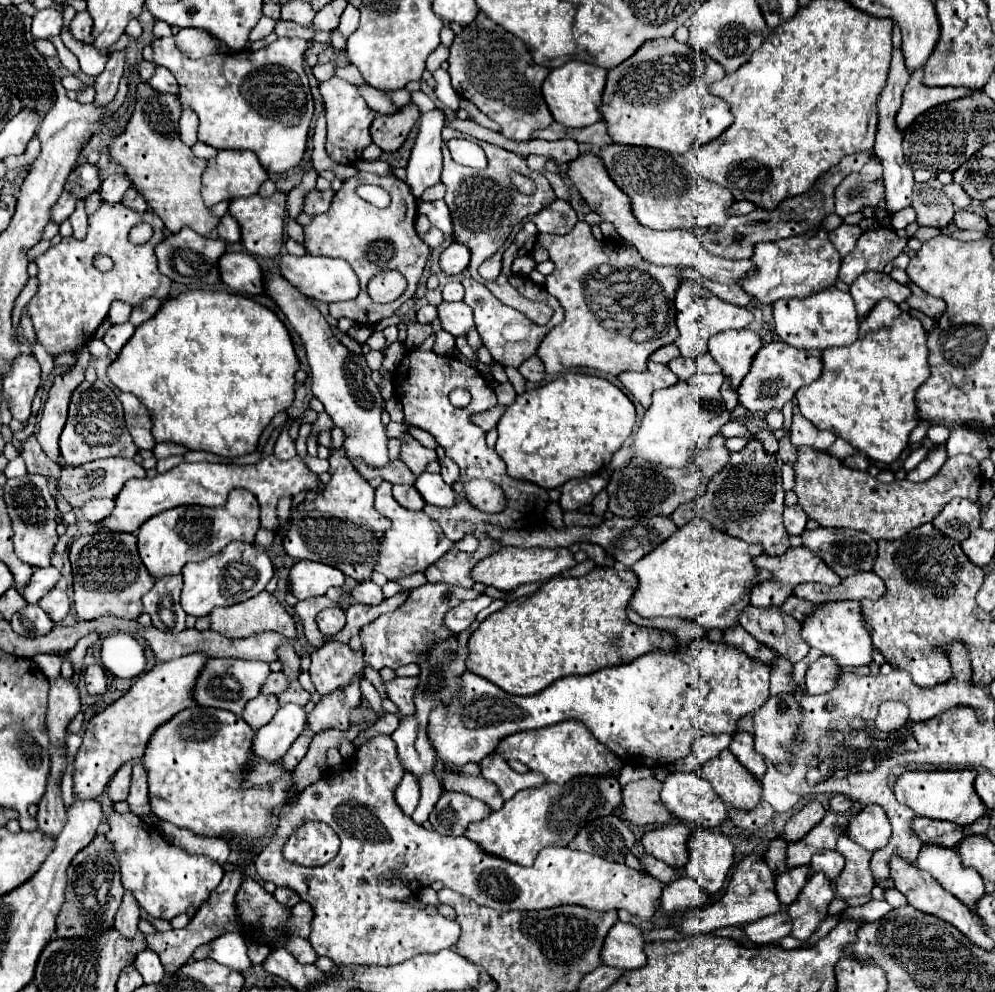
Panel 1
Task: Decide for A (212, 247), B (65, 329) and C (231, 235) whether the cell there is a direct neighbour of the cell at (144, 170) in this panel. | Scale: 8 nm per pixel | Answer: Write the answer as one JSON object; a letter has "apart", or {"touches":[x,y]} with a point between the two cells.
{"A":{"touches":[192,229]},"B":{"touches":[158,217]},"C":{"touches":[218,225]}}

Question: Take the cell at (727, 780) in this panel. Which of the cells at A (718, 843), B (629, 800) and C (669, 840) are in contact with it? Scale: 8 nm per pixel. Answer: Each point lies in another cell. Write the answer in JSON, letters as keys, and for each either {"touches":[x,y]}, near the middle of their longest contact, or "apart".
{"A":"apart","B":"apart","C":"apart"}

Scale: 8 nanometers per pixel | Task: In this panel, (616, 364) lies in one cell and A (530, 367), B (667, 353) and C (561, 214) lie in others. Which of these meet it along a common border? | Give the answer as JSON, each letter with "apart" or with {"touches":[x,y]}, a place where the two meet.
{"A":{"touches":[542,362]},"B":{"touches":[658,349]},"C":{"touches":[558,234]}}

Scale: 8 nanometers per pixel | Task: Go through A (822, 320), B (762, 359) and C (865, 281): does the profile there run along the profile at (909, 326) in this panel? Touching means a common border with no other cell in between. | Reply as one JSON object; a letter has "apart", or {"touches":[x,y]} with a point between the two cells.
{"A":{"touches":[845,345]},"B":{"touches":[815,379]},"C":{"touches":[877,304]}}

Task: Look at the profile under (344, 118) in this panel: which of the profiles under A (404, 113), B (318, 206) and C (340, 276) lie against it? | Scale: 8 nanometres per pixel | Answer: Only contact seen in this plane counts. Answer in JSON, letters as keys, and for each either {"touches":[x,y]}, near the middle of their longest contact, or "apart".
{"A":{"touches":[370,126]},"B":"apart","C":"apart"}

